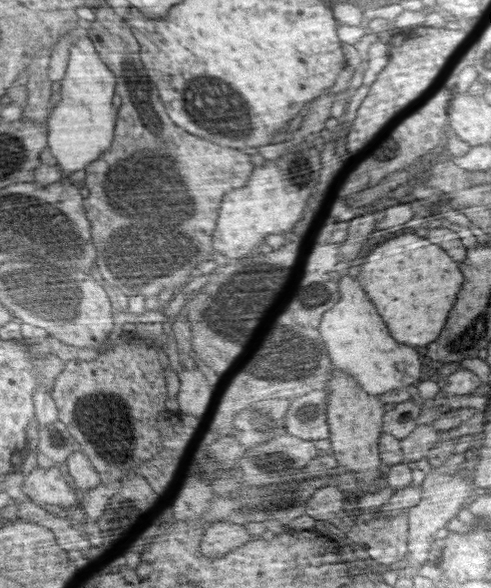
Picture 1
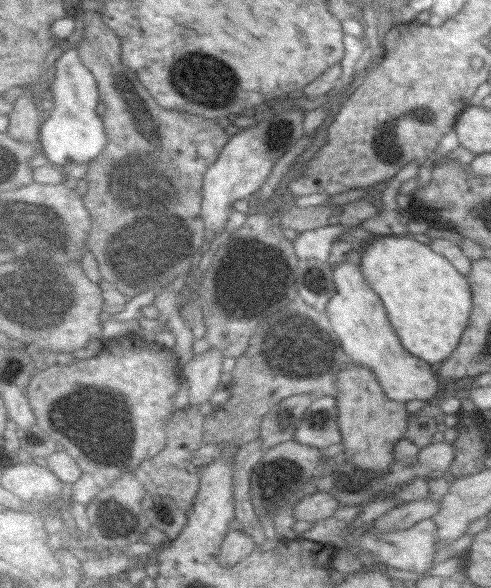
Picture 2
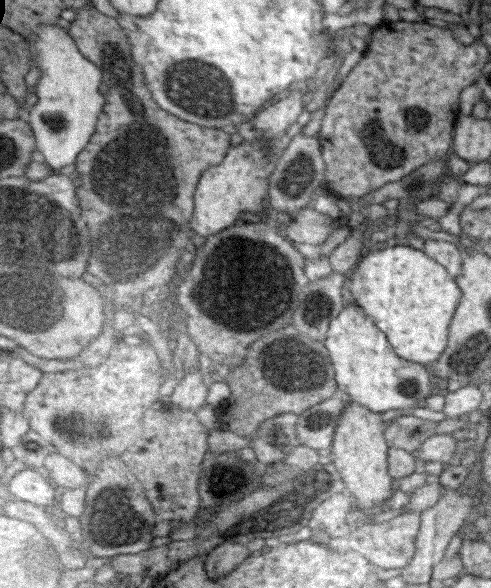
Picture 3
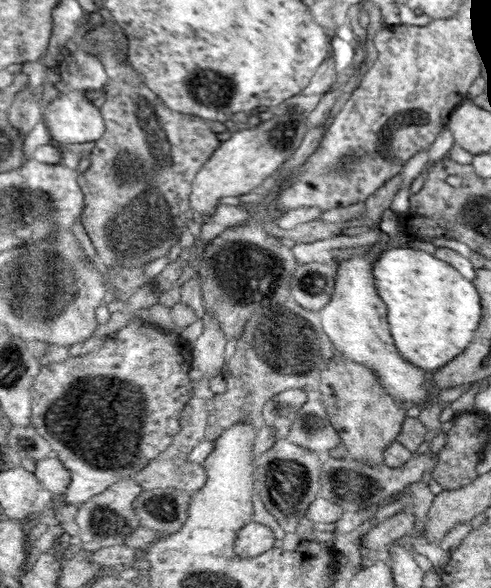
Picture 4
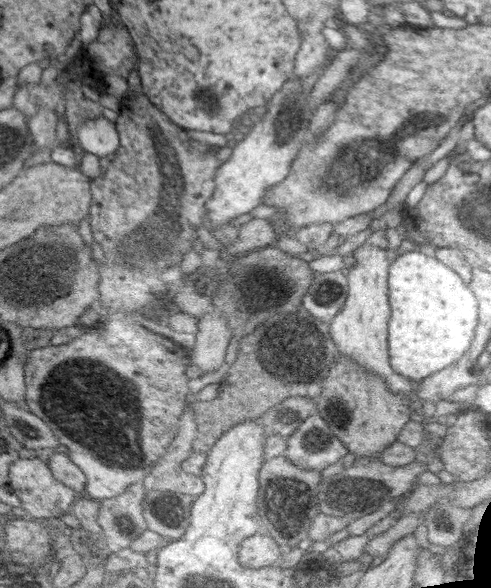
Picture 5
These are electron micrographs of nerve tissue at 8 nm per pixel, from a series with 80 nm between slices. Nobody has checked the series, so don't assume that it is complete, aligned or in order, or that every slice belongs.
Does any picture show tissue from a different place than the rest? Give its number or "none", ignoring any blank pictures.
none

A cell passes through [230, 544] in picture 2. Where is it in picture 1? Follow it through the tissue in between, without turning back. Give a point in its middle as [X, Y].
[225, 536]

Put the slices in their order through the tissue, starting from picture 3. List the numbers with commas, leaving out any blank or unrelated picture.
3, 1, 2, 4, 5

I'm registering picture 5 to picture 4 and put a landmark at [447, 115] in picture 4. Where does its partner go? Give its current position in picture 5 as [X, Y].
[469, 117]

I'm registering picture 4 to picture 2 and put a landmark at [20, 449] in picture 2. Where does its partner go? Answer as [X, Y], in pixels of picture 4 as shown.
[10, 456]

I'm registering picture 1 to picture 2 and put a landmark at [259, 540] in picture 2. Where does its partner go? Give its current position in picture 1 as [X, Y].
[264, 530]

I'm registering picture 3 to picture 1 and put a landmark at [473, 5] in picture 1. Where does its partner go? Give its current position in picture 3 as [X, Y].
[451, 0]

